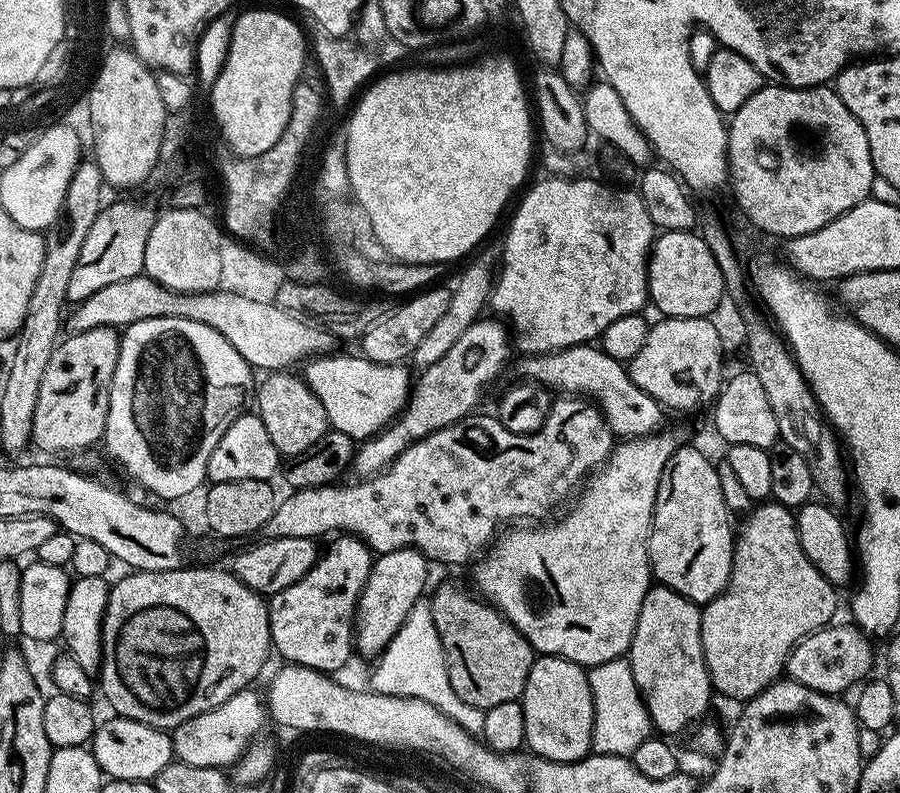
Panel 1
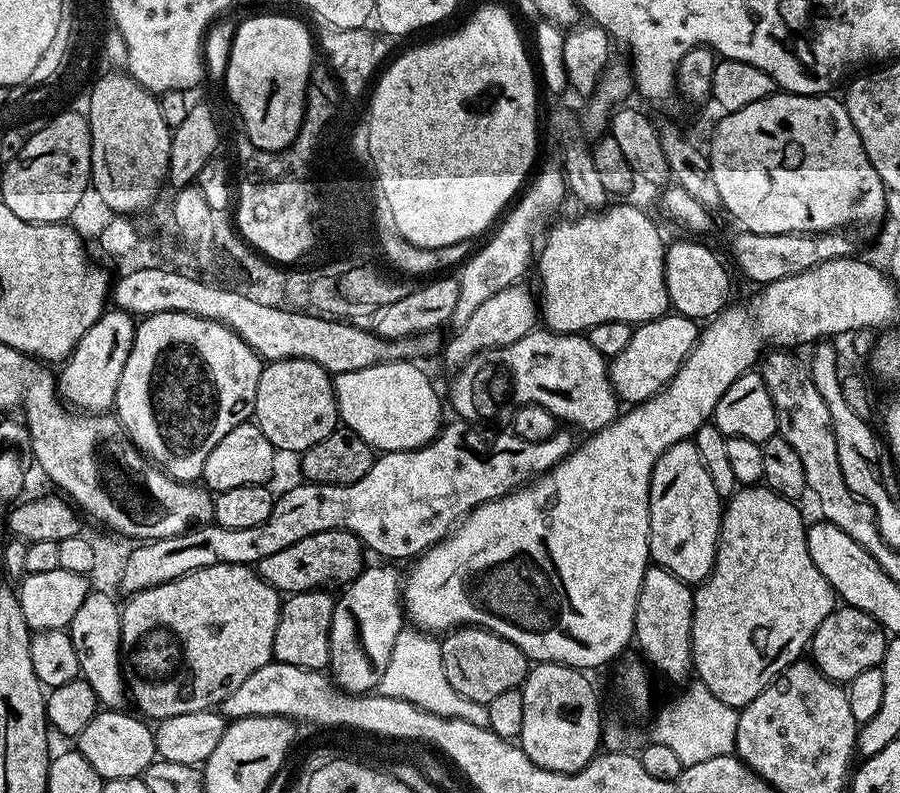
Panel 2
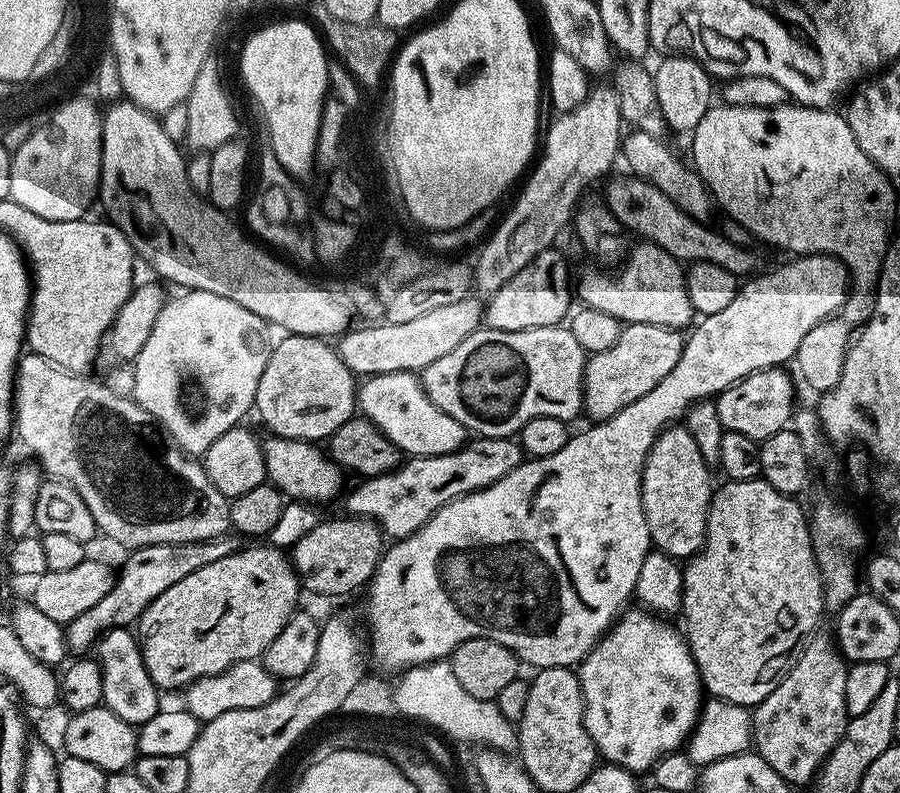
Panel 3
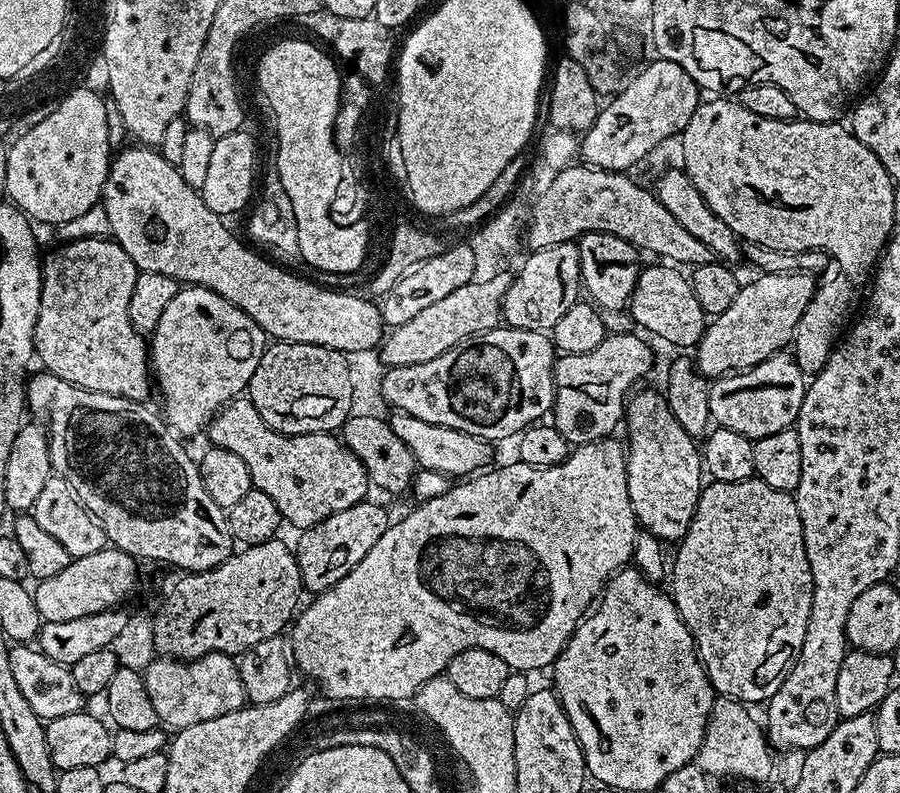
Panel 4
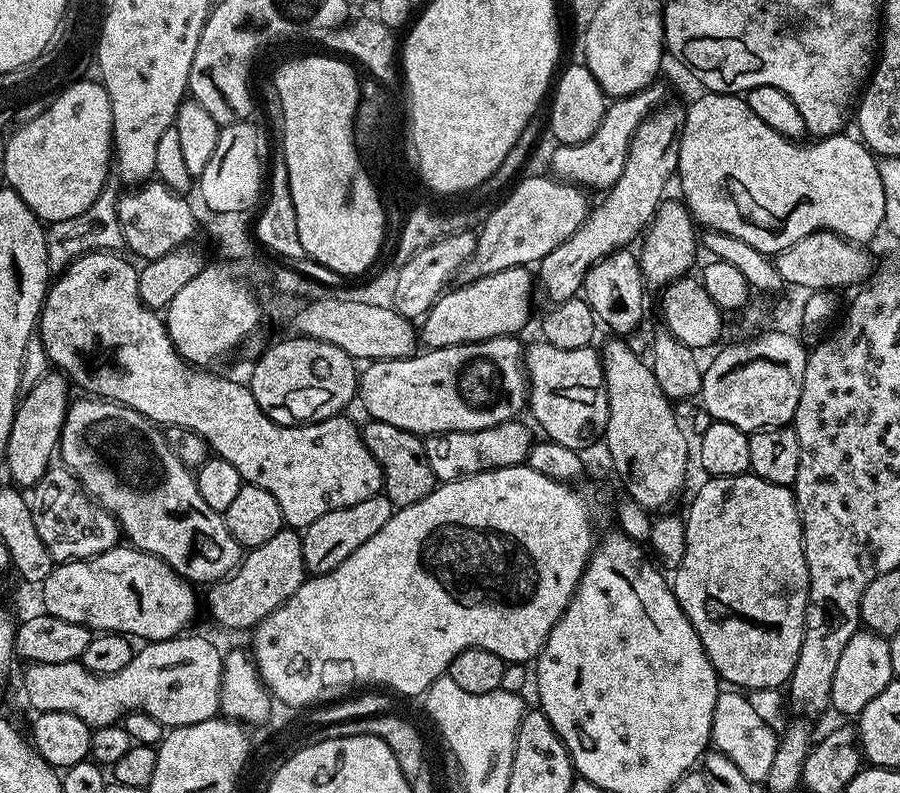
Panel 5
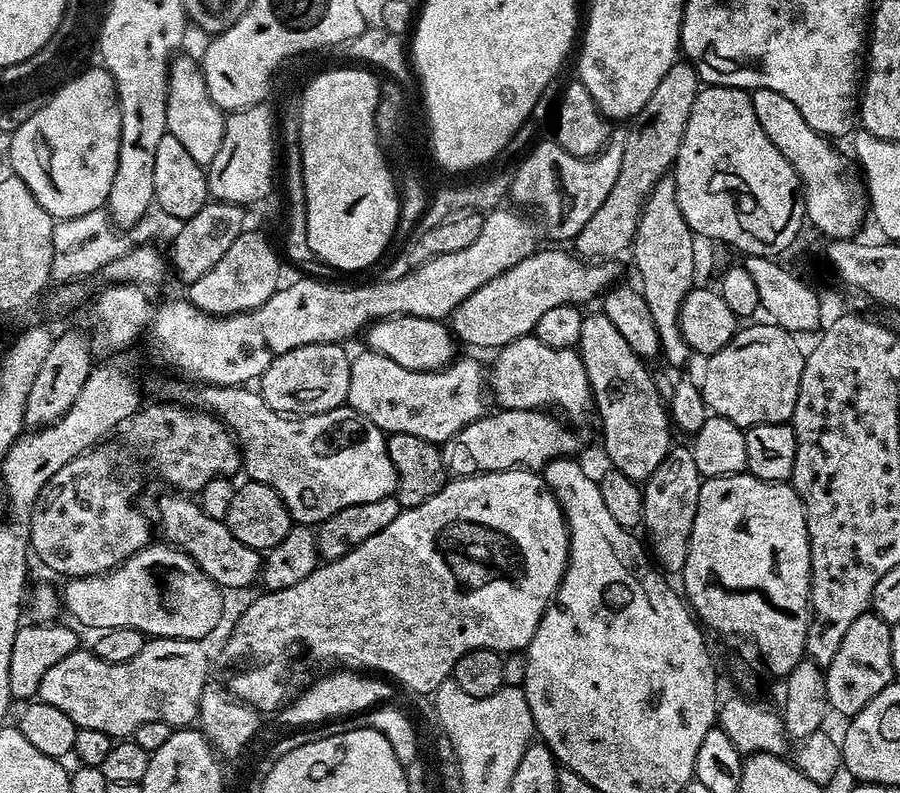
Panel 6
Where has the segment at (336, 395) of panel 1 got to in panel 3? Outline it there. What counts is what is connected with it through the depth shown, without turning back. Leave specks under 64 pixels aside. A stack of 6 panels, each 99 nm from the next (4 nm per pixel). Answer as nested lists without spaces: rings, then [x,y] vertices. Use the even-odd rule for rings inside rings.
[[[410,372],[367,377],[358,388],[358,408],[363,419],[370,421],[397,450],[409,457],[450,454],[466,443],[465,429],[430,402],[419,379]]]

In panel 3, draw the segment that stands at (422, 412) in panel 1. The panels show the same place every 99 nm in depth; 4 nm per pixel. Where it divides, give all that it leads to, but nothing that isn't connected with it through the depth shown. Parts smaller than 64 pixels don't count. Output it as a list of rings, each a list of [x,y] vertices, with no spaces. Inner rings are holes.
[[[551,247],[539,252],[506,286],[487,297],[483,320],[487,327],[503,332],[534,330],[538,326],[557,326],[569,315],[568,303],[574,298],[568,294],[568,264],[563,254],[556,251]]]

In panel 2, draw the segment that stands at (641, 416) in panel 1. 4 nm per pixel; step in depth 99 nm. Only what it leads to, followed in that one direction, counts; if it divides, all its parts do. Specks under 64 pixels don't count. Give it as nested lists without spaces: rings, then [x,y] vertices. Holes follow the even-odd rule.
[[[533,330],[526,333],[522,338],[518,338],[518,342],[510,342],[510,346],[502,346],[501,348],[491,348],[485,352],[479,352],[474,358],[470,358],[467,362],[459,365],[455,369],[456,377],[452,380],[452,385],[448,388],[448,396],[452,399],[452,408],[457,412],[457,417],[463,418],[468,422],[480,422],[476,420],[496,420],[499,416],[504,418],[511,417],[512,413],[518,408],[524,408],[528,404],[537,404],[546,410],[550,410],[550,414],[554,414],[557,421],[573,424],[576,428],[581,428],[584,434],[593,432],[601,432],[606,426],[610,426],[616,421],[618,415],[618,397],[614,389],[612,389],[612,381],[608,379],[609,361],[602,354],[598,354],[598,350],[594,350],[594,346],[590,346],[587,335],[584,334],[565,334],[562,332],[550,332],[547,330]]]

